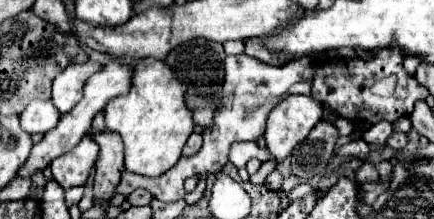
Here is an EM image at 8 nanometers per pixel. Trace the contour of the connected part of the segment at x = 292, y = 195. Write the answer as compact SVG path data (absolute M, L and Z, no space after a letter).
M302 183L287 194L287 199L289 202L292 202L294 200L303 198L306 196L306 194L314 194L314 196L320 196L320 190L314 190L314 188L309 186L307 183Z

